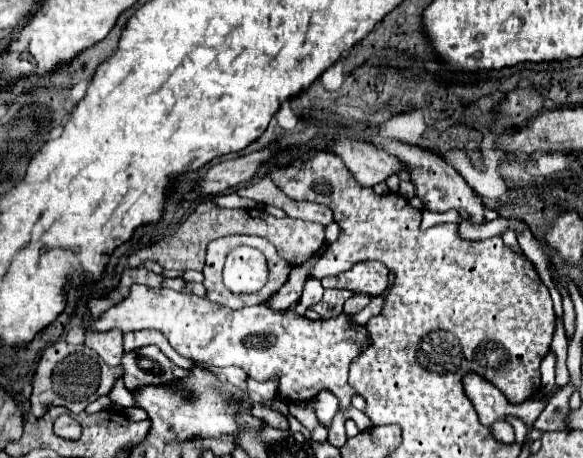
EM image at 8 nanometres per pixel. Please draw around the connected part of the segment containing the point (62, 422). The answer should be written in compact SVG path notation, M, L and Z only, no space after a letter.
M62 414L54 420L54 434L58 434L60 438L76 440L82 434L82 428L70 414Z

